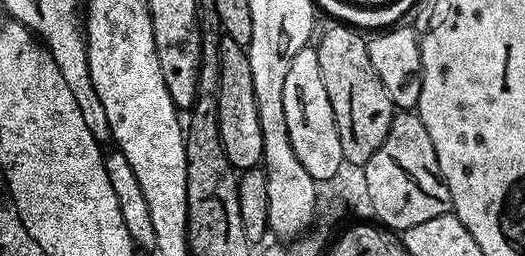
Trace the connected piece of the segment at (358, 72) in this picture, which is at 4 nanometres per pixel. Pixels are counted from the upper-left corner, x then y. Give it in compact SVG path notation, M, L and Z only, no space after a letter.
M338 23L320 35L317 36L318 43L316 39L320 77L324 77L324 90L328 93L328 101L332 101L342 158L347 164L364 165L372 153L384 145L384 137L388 137L388 129L396 114L395 105L380 77L376 77L376 69L372 69L365 34Z

